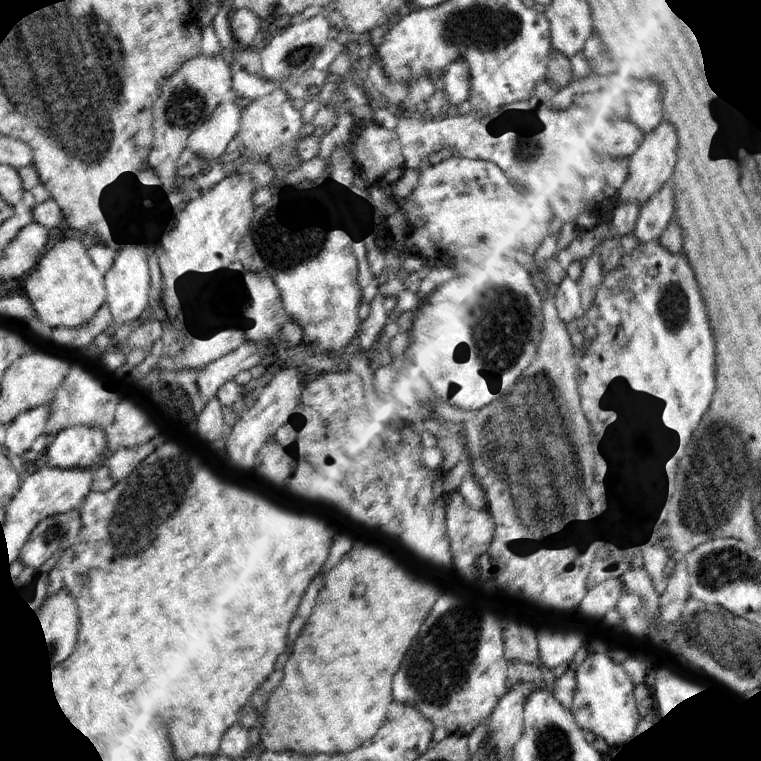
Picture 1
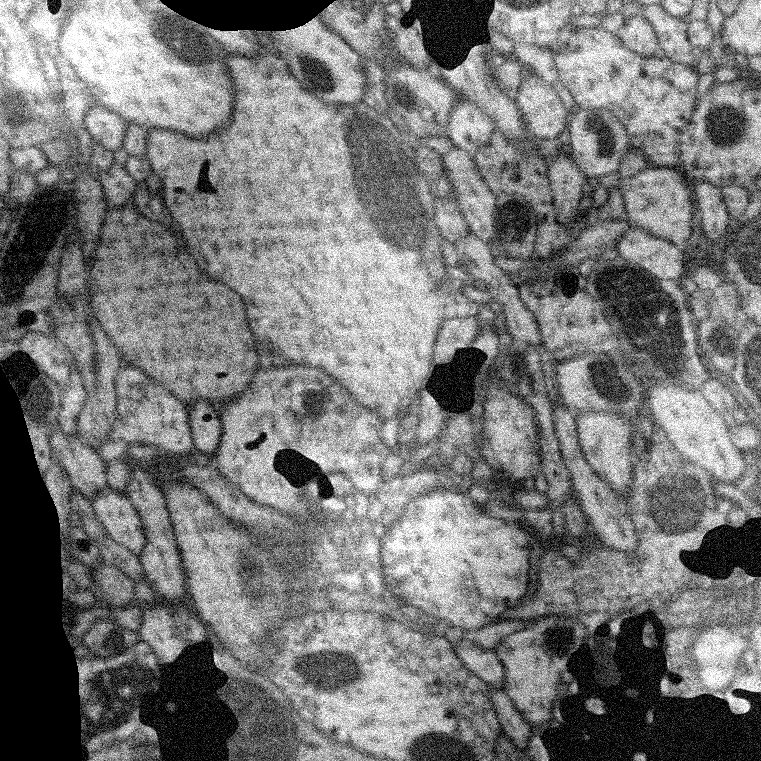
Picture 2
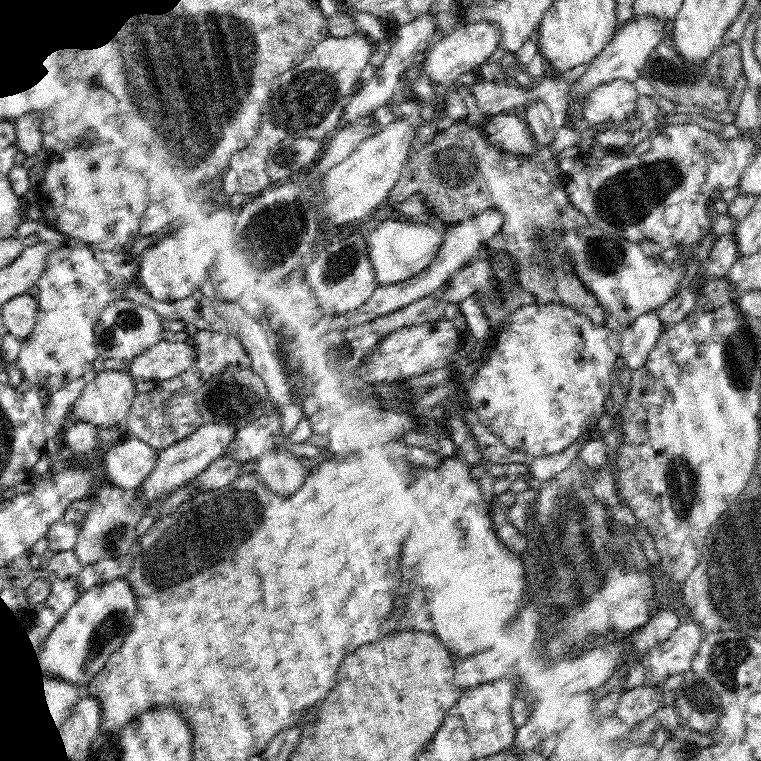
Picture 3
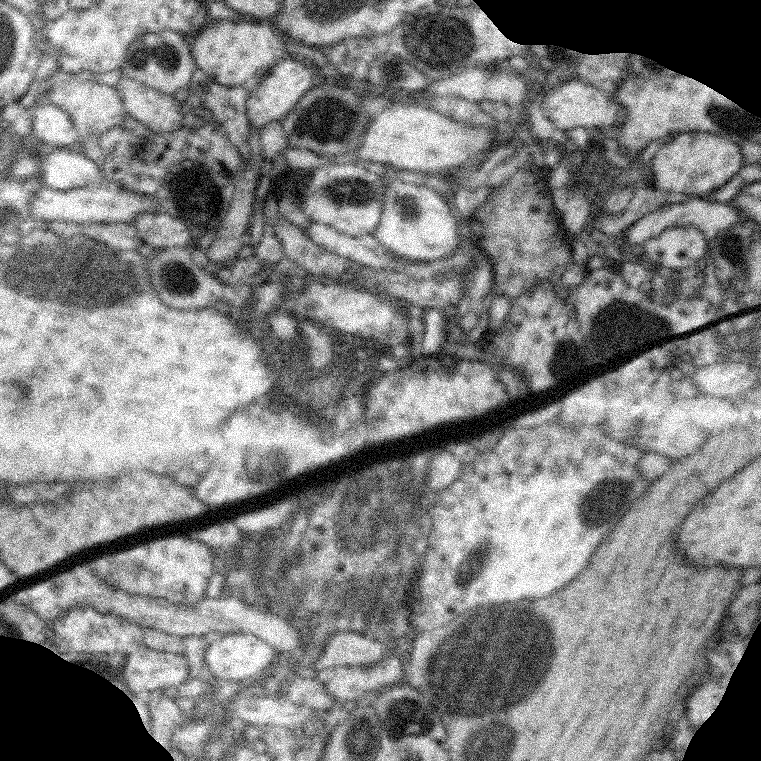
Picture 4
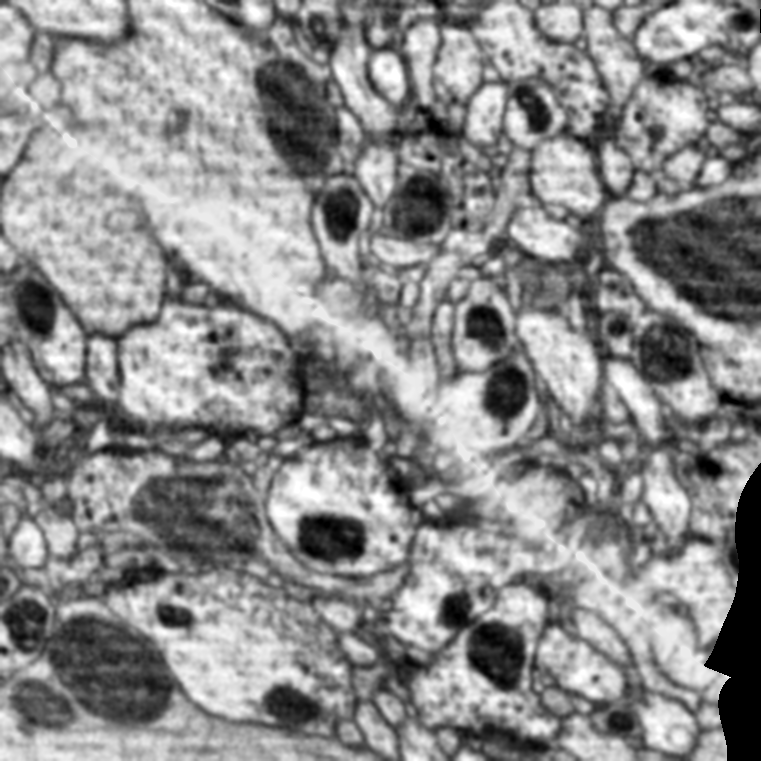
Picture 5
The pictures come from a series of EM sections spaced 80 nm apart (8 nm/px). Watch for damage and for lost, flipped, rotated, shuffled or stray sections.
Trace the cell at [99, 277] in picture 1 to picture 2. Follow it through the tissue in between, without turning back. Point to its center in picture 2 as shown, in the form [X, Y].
[661, 200]

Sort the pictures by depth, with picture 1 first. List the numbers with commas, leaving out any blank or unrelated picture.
1, 5, 4, 3, 2

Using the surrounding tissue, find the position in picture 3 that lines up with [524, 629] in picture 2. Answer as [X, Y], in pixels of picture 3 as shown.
[603, 292]

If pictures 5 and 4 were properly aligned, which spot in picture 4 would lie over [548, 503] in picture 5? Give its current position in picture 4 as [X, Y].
[523, 216]

